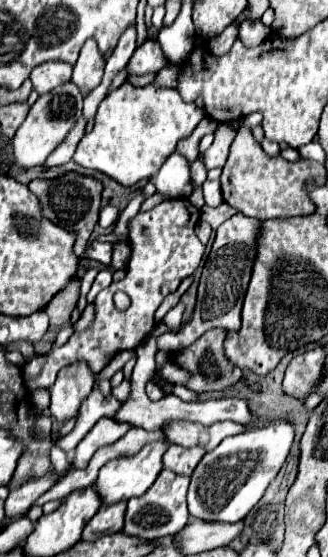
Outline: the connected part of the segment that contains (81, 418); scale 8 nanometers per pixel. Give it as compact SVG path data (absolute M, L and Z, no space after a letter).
M93 389L89 398L81 404L75 428L67 436L57 438L55 446L59 446L65 452L71 452L81 442L81 438L95 426L95 422L103 416L113 416L119 410L121 404L112 394L105 397L99 389Z

